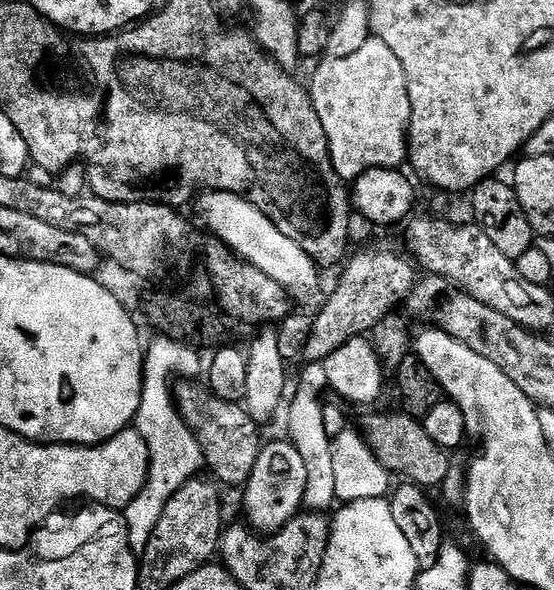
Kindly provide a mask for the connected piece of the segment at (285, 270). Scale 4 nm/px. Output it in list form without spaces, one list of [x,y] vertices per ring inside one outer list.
[[[208,192],[197,197],[198,212],[213,235],[217,236],[234,255],[247,260],[256,270],[268,274],[272,282],[280,282],[291,297],[310,296],[318,288],[320,269],[308,253],[300,250],[292,238],[284,238],[280,230],[261,212],[256,210],[243,196],[231,192]]]

